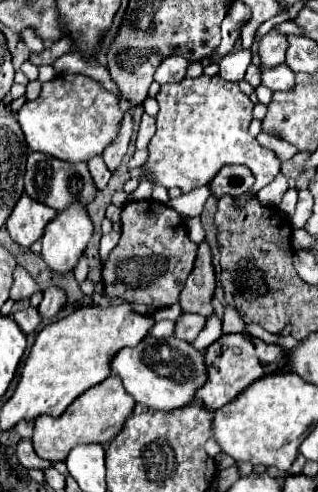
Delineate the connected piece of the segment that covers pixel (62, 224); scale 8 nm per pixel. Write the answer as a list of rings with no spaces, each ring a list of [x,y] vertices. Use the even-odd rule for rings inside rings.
[[[71,203],[67,211],[59,211],[43,233],[43,259],[51,271],[63,275],[71,271],[77,259],[83,255],[93,235],[93,223],[87,209],[79,203]]]

